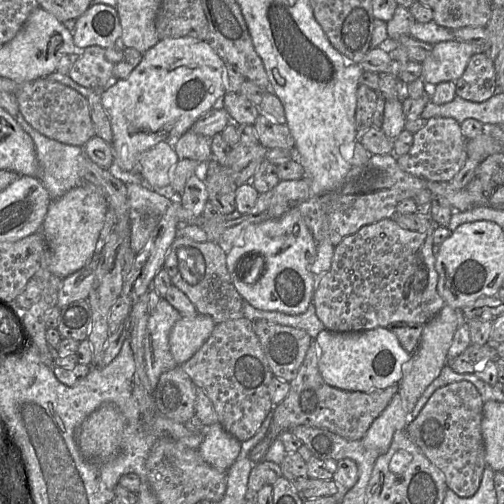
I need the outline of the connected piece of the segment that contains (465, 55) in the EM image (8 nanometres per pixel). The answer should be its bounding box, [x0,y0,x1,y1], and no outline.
[421,40,485,86]

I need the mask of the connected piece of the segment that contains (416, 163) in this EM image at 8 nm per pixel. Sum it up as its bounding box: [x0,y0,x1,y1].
[396,118,468,182]

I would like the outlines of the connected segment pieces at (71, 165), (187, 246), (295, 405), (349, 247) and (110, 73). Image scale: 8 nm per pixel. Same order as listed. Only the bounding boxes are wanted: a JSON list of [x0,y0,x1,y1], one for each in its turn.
[[15,112,85,200],[164,236,243,324],[249,339,398,463],[312,218,445,332],[67,46,115,88]]

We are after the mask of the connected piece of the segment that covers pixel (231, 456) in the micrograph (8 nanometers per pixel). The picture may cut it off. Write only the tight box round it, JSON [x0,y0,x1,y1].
[197,424,241,471]

